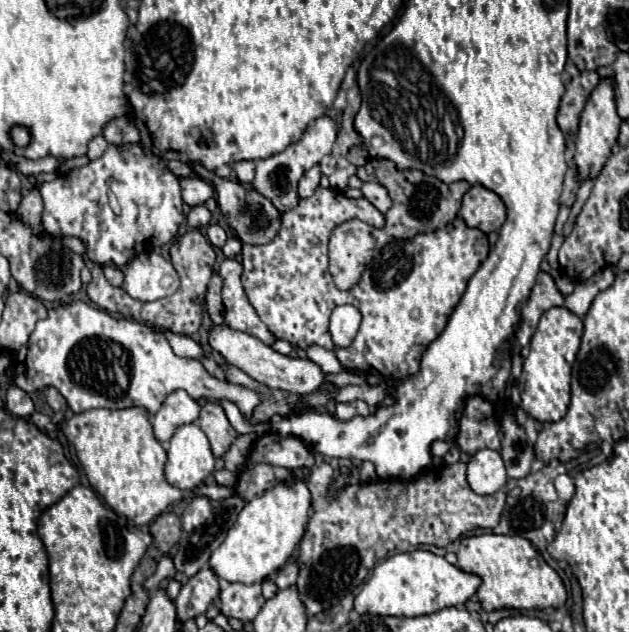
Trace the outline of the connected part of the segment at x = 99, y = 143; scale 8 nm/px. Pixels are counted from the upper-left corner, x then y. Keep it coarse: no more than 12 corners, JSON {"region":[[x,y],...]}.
{"region":[[99,135],[89,143],[89,159],[99,159],[107,141]]}

